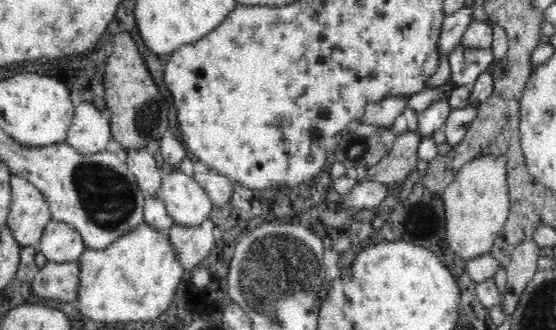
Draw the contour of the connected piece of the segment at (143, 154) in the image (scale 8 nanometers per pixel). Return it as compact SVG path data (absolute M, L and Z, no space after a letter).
M126 150L123 157L126 159L130 173L136 178L138 186L145 195L155 196L160 188L162 172L156 160L146 150Z

